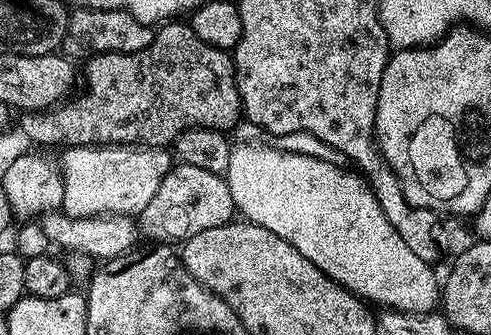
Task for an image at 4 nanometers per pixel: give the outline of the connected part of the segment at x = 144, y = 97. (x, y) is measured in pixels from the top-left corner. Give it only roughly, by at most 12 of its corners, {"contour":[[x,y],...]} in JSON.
{"contour":[[184,21],[95,54],[20,115],[45,146],[165,148],[242,121],[230,51]]}

